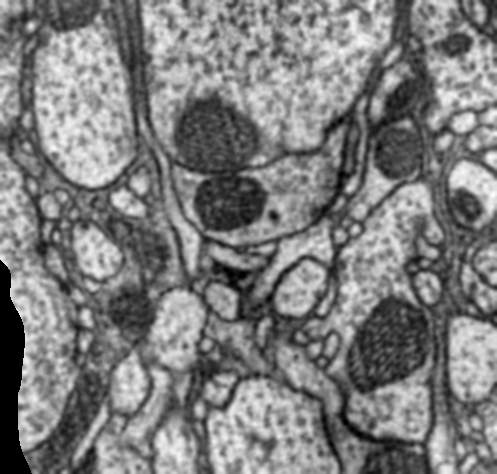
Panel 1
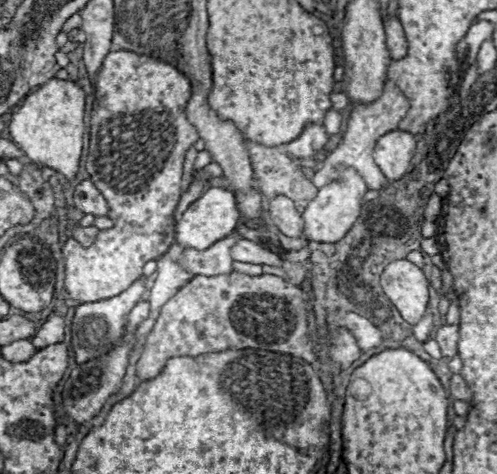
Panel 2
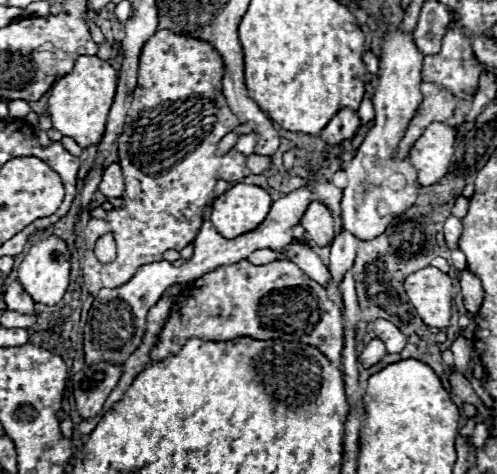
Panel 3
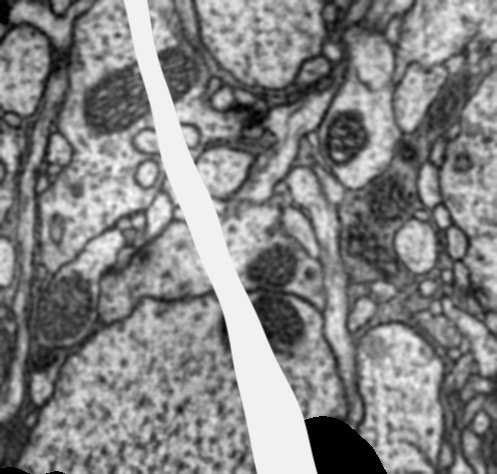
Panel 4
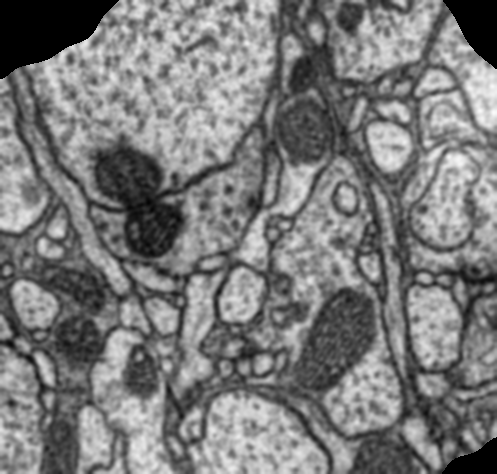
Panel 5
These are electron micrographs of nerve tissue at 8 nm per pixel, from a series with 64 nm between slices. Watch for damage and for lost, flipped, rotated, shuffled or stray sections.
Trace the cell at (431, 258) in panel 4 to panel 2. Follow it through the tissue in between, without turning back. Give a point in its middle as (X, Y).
(405, 283)

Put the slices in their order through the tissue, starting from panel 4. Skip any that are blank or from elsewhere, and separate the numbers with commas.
4, 5, 3, 1, 2

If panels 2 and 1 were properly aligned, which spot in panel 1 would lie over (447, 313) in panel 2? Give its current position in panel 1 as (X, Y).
(51, 236)

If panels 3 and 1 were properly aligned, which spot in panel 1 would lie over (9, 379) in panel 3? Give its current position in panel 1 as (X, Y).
(485, 71)

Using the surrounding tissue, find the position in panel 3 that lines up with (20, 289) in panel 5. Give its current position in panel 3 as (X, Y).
(436, 315)

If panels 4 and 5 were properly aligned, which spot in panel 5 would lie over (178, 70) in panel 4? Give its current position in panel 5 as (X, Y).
(314, 375)

